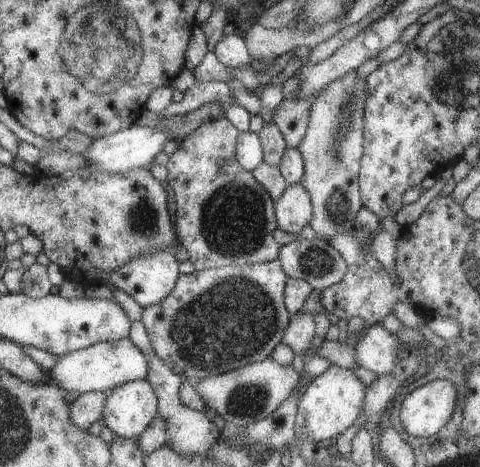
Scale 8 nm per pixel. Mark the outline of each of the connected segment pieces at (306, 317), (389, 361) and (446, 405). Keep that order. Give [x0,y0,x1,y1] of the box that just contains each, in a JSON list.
[[283,312,315,356],[354,323,402,377],[402,380,458,437]]

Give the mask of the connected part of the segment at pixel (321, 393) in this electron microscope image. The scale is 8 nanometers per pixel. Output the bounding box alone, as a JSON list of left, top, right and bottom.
[295,365,364,443]

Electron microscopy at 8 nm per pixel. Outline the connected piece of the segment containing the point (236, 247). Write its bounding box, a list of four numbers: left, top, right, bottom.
[166,116,282,270]

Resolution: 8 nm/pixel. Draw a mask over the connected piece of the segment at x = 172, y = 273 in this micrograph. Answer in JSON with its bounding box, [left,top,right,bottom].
[108,250,179,307]

